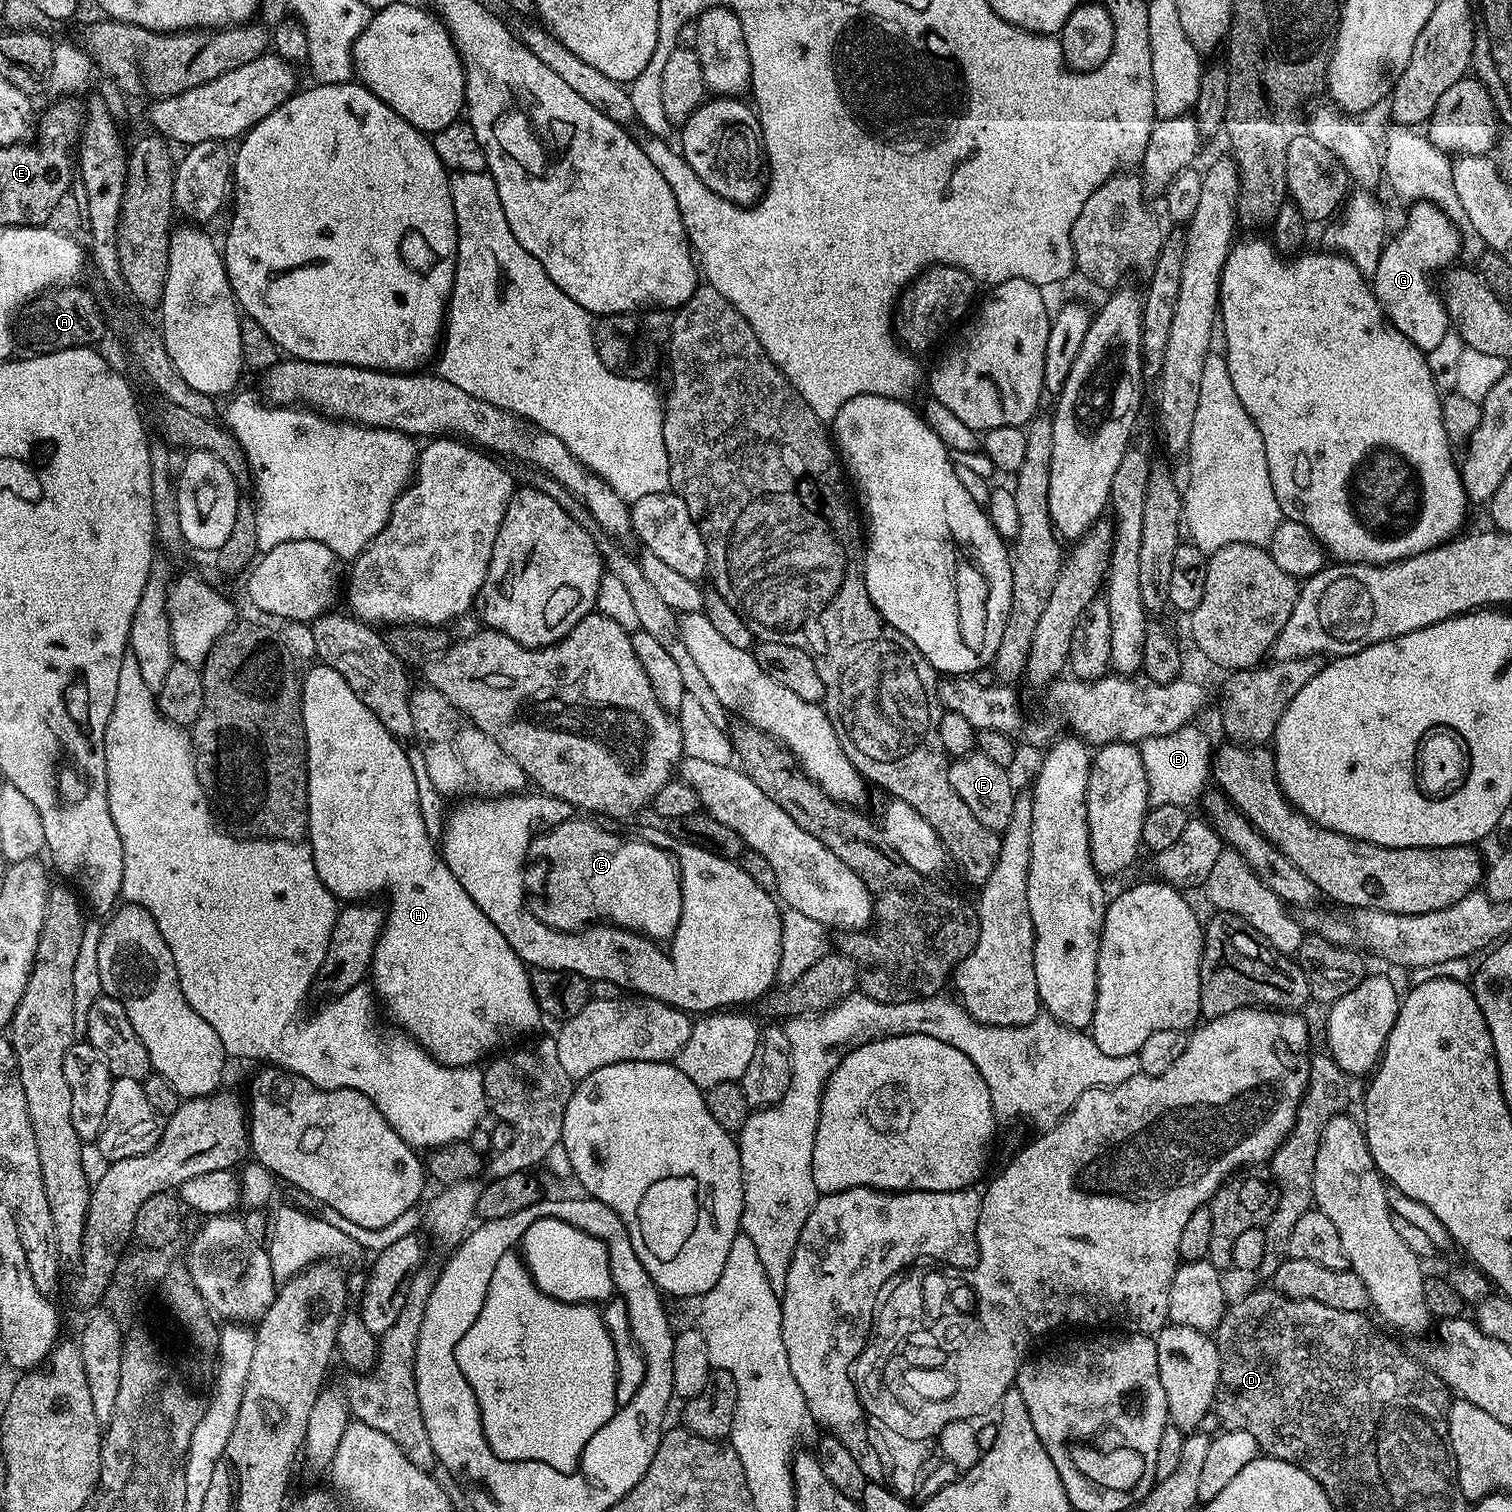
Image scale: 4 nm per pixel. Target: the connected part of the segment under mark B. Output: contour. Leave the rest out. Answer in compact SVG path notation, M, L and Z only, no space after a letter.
M1196 724L1182 727L1168 735L1158 735L1141 741L1141 755L1148 776L1149 803L1189 807L1202 792L1211 773L1214 743Z

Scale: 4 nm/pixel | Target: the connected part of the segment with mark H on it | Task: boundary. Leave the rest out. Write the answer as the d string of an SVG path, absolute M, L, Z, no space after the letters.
M317 663L317 668L312 668L302 676L302 718L304 719L304 737L308 743L308 835L307 843L312 846L312 857L314 866L318 870L318 878L330 890L330 894L340 902L364 902L369 898L376 898L379 892L388 892L392 901L386 904L386 919L384 929L380 931L380 937L374 950L372 967L370 969L370 984L378 997L379 1003L388 1007L388 1012L397 1020L399 1027L407 1032L412 1039L417 1040L430 1053L439 1064L445 1064L451 1068L466 1068L479 1065L489 1054L495 1053L499 1044L504 1044L507 1040L512 1040L515 1036L524 1036L527 1032L532 1032L542 1021L540 1006L532 993L532 977L529 965L514 954L510 942L482 914L482 910L462 890L462 882L450 874L450 866L446 866L443 855L434 845L434 838L426 830L426 822L422 822L422 810L418 806L418 785L414 782L414 770L410 770L410 758L408 757L405 745L397 737L382 726L380 719L358 698L356 689L351 688L348 679L343 672L334 670L328 664Z

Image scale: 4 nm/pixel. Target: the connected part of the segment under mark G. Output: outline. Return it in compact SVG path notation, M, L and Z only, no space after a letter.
M1416 202L1409 208L1412 209L1408 212L1404 229L1385 243L1378 270L1370 277L1370 287L1389 322L1414 347L1427 354L1450 330L1448 311L1444 309L1441 293L1432 289L1428 275L1444 264L1444 240L1459 241L1462 232L1437 204Z

